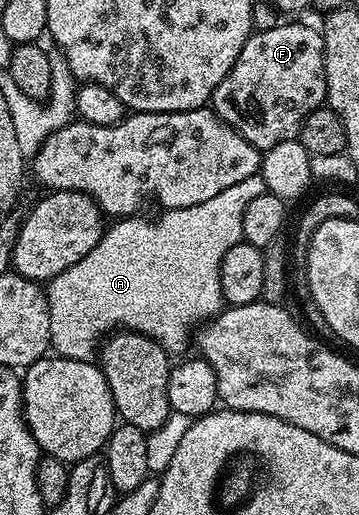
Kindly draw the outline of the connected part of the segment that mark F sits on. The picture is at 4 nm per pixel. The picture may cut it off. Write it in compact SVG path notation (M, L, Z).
M277 23L268 30L253 32L246 39L234 67L218 83L212 92L210 108L221 117L231 129L237 129L255 149L267 151L278 143L286 143L299 138L300 124L310 115L310 111L321 108L327 102L326 67L324 66L324 34L312 25L283 25Z

